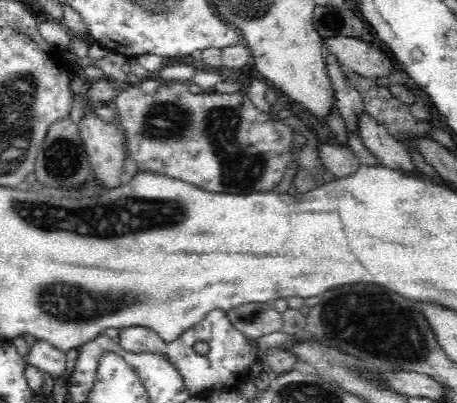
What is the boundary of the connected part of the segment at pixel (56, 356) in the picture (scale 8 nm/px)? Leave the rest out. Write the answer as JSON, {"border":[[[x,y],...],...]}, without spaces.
{"border":[[[37,339],[35,344],[30,346],[26,359],[39,370],[48,372],[53,380],[65,373],[67,362],[65,352],[45,340]]]}

